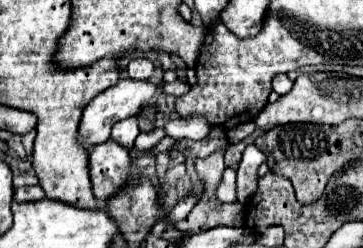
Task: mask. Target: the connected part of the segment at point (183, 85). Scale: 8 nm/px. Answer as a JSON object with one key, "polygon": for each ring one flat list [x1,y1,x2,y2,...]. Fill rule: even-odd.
{"polygon":[[175,80,175,82,164,83,163,85,163,92,173,94,175,97,179,97,181,94,189,92,189,90,191,90,191,84,187,80]]}

